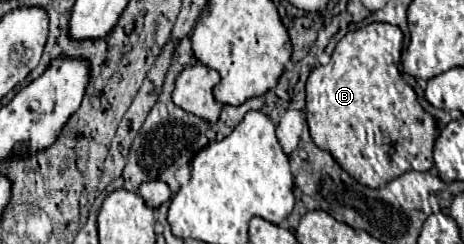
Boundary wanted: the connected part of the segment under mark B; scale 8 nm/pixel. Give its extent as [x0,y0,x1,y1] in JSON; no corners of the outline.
[304,22,437,188]

